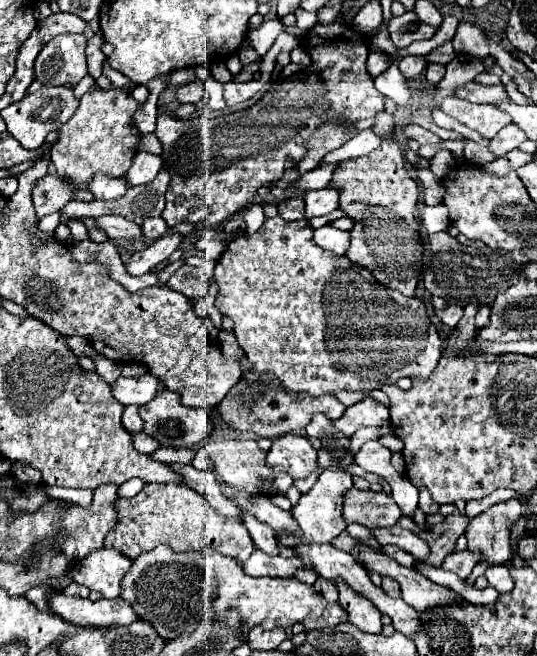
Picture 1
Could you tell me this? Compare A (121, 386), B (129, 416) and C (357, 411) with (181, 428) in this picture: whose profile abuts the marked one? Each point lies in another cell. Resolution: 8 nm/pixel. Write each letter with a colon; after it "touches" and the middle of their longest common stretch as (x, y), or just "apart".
A: touches (152, 398)
B: touches (140, 417)
C: apart

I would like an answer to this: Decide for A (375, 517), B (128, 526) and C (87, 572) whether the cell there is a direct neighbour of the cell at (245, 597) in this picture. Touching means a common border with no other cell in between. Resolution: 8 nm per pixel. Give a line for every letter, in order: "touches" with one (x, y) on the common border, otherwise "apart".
A: apart
B: touches (188, 550)
C: touches (123, 577)

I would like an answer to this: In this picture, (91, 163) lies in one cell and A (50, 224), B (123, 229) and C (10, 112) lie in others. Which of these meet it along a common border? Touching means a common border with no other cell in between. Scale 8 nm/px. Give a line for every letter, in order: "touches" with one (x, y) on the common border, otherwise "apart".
A: apart
B: apart
C: touches (72, 116)

